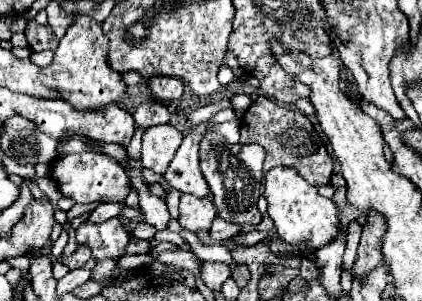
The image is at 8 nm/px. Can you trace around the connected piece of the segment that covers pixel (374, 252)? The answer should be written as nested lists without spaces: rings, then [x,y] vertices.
[[[370,211],[368,213],[368,225],[362,231],[358,257],[354,263],[356,275],[364,275],[382,263],[382,253],[380,253],[382,235],[384,235],[384,219],[378,213]]]

